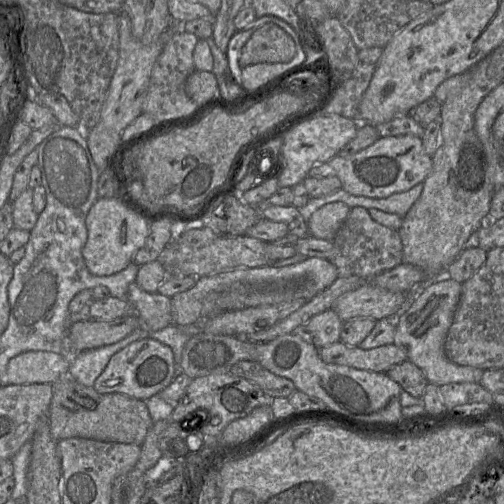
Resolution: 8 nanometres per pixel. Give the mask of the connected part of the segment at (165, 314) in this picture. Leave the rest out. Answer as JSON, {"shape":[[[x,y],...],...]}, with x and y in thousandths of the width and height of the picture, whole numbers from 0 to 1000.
{"shape":[[[264,560],[250,593],[272,621],[280,651],[308,659],[343,643],[339,591],[315,581],[296,581]]]}

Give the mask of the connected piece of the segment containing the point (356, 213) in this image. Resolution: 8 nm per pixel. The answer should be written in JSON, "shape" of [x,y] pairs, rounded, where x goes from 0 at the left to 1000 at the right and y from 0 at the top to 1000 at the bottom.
{"shape":[[[702,411],[659,476],[663,484],[653,516],[671,536],[673,550],[710,548],[734,558],[746,546],[800,520],[800,484],[790,458],[746,440],[724,411]]]}

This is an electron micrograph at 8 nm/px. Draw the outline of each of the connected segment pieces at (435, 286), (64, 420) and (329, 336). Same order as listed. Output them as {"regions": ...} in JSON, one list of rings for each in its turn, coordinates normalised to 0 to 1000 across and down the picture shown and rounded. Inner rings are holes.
{"regions":[[[[889,554],[853,560],[843,571],[827,567],[810,579],[806,601],[790,619],[772,629],[784,635],[782,683],[798,690],[808,714],[831,728],[849,760],[867,768],[895,760],[950,760],[960,734],[913,726],[895,718],[881,698],[881,681],[911,601],[917,563]]],[[[137,744],[105,762],[93,825],[101,863],[111,875],[173,869],[280,885],[306,839],[288,796],[236,780],[198,782],[183,766],[159,762]]],[[[651,613],[587,649],[579,661],[633,692],[675,675],[679,641],[665,617]]]]}

